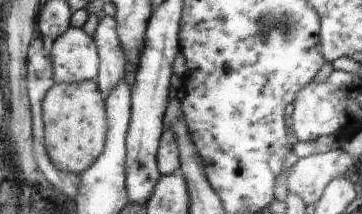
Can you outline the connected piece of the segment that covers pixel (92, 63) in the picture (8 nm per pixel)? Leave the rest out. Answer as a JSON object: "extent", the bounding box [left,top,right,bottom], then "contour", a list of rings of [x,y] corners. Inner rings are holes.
{"extent":[50,27,99,84],"contour":[[[70,27],[54,41],[50,56],[53,81],[74,84],[95,80],[99,75],[98,53],[94,37]]]}

